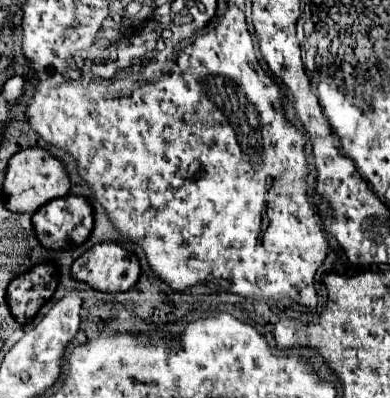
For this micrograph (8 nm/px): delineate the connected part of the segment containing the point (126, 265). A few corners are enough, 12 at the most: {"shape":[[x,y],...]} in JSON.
{"shape":[[97,243],[71,267],[99,291],[127,291],[139,259],[119,243]]}

